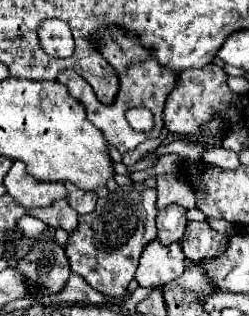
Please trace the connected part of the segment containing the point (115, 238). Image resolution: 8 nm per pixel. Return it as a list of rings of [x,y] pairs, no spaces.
[[[129,184],[129,186],[121,186],[115,192],[111,192],[109,198],[99,200],[95,212],[79,216],[79,228],[69,236],[67,246],[65,246],[71,270],[81,274],[95,290],[103,292],[105,296],[125,298],[127,296],[127,286],[135,278],[141,250],[151,240],[155,240],[155,234],[157,234],[157,228],[155,228],[155,214],[157,214],[155,200],[157,200],[157,190],[155,188],[145,188],[141,184]]]

